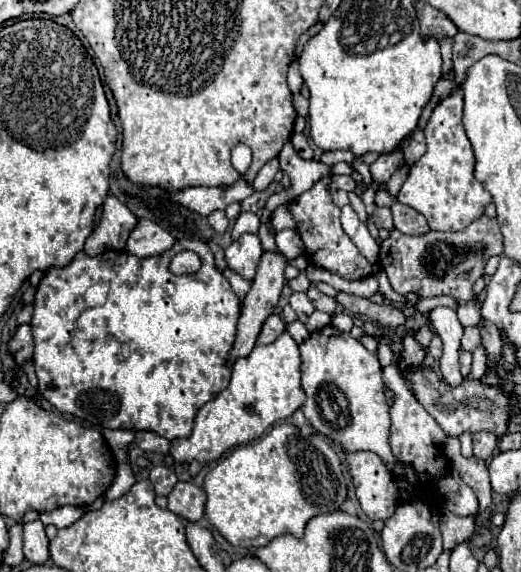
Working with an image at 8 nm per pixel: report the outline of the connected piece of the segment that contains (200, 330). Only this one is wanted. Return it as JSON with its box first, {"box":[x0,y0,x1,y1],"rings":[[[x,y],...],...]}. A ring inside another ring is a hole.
{"box":[31,240,241,440],"rings":[[[179,240],[175,242],[175,246],[163,254],[159,254],[157,258],[135,258],[127,252],[103,252],[95,258],[89,258],[85,252],[79,252],[75,256],[75,260],[65,266],[65,268],[51,268],[47,270],[45,278],[41,280],[37,294],[35,294],[35,312],[33,312],[33,320],[31,320],[31,330],[33,330],[33,342],[35,342],[35,358],[33,358],[33,366],[35,372],[39,372],[39,394],[49,400],[59,412],[63,414],[71,414],[77,416],[81,420],[91,422],[93,426],[103,426],[103,428],[121,428],[121,430],[151,430],[167,440],[175,440],[175,438],[189,438],[191,436],[191,428],[193,428],[193,420],[195,414],[201,410],[201,406],[205,406],[207,402],[215,400],[225,388],[227,382],[231,378],[231,366],[225,364],[227,352],[233,346],[235,340],[235,330],[237,330],[237,320],[241,314],[241,300],[239,296],[233,292],[233,288],[229,286],[227,278],[217,270],[215,262],[213,262],[213,252],[209,250],[209,246],[205,242],[199,240]],[[183,250],[191,250],[201,258],[201,268],[193,274],[183,274],[183,276],[175,276],[169,272],[169,262],[175,254],[183,252]],[[99,282],[107,282],[109,288],[109,296],[105,306],[99,308],[87,308],[85,306],[85,290],[93,284]],[[59,330],[73,330],[71,338],[67,344],[63,344],[63,348],[59,350]],[[53,382],[57,388],[49,390],[47,384]]]}

